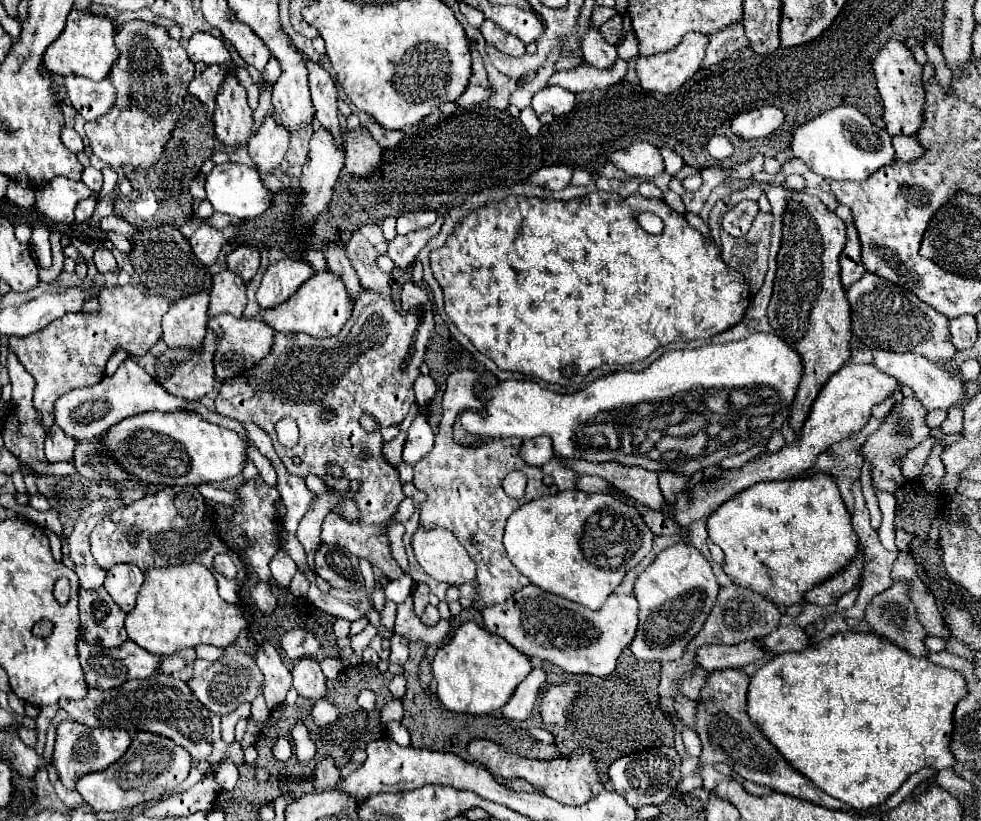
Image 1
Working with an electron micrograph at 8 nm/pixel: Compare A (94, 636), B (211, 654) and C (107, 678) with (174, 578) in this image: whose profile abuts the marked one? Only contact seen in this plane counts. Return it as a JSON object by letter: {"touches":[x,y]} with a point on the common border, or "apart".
{"A":{"touches":[125,628]},"B":{"touches":[208,644]},"C":{"touches":[144,649]}}

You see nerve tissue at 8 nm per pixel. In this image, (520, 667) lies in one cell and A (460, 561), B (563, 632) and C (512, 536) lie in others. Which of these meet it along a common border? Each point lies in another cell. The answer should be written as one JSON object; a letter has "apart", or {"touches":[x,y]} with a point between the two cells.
{"A":"apart","B":{"touches":[507,641]},"C":"apart"}

